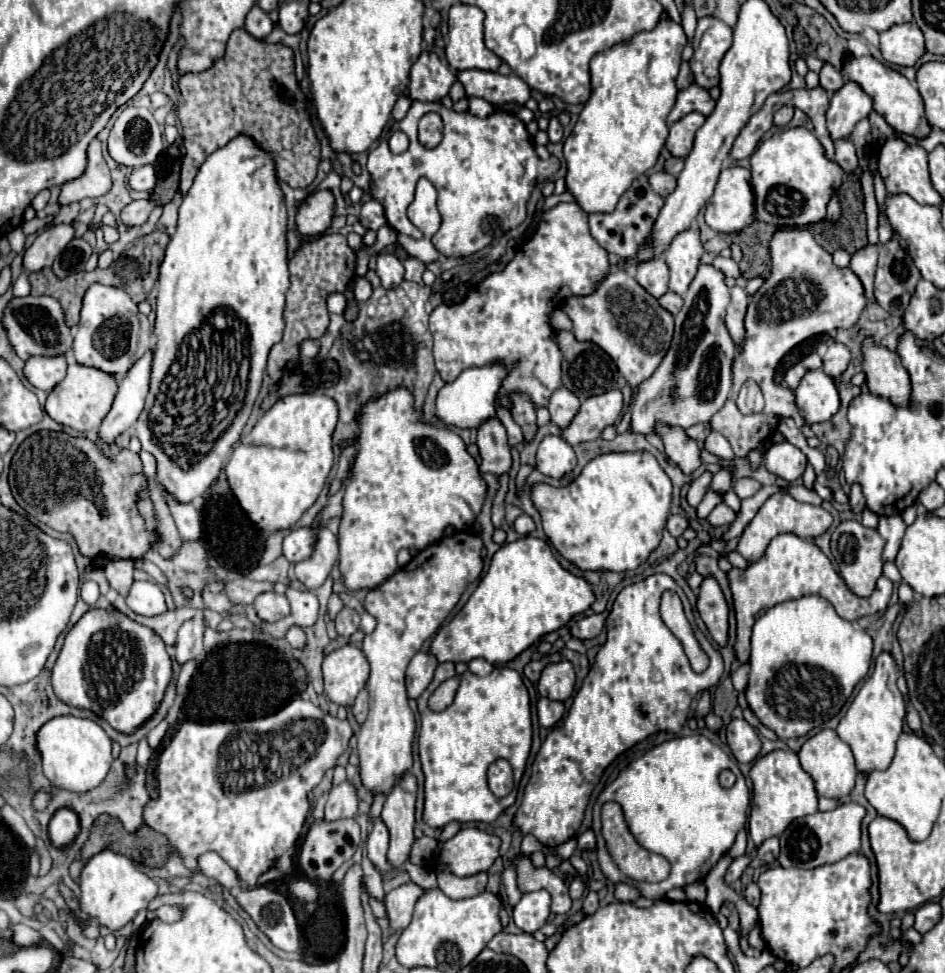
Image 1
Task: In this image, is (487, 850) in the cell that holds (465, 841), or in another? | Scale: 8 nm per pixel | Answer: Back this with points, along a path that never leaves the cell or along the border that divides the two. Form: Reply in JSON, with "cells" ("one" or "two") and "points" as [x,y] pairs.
{"cells":"one","points":[[480,842]]}

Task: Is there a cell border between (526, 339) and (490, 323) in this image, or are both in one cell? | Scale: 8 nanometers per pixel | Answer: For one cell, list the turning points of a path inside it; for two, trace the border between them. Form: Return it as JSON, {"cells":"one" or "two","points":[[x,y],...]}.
{"cells":"one","points":[[508,332]]}

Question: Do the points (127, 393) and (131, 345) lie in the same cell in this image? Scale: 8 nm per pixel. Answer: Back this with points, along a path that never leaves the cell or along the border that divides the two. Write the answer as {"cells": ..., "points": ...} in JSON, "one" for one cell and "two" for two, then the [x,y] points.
{"cells":"two","points":[[119,381],[134,365],[134,362],[139,360],[151,348]]}

